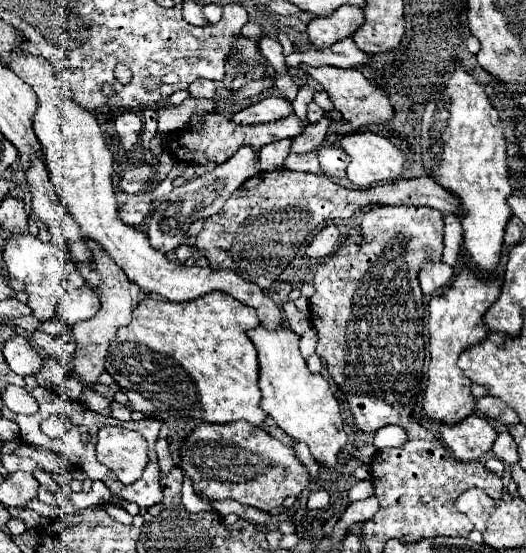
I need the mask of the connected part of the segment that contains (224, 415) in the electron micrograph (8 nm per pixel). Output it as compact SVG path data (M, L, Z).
M214 291L186 303L144 299L134 309L132 323L122 327L116 339L110 343L106 371L122 389L140 393L160 413L184 419L188 415L190 419L210 423L234 423L234 419L240 419L254 427L262 427L268 415L258 405L262 397L258 389L258 353L248 337L248 331L258 325L258 315L252 307L234 301L234 297L224 295L222 291Z

